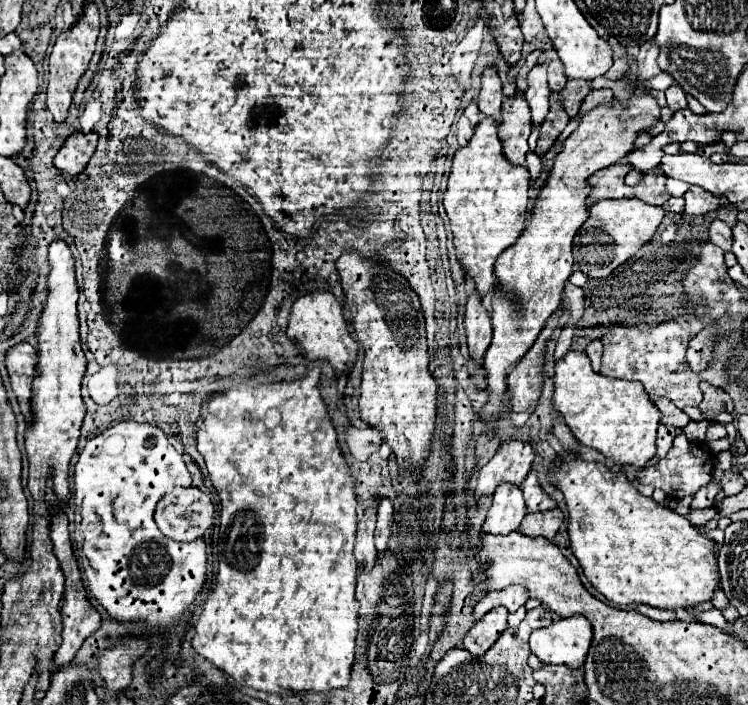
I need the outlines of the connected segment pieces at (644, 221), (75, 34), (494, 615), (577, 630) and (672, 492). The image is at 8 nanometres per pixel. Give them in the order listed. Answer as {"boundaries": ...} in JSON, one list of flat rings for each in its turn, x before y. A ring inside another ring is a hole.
{"boundaries":[[[640,199,598,201,596,205,590,207,590,217,586,219,584,227,580,227,574,239,572,253,576,259,576,267,588,279,608,277,616,267,620,267,624,261,634,257,640,251,640,247,654,237,662,219,664,219,662,207,642,203]],[[86,3,84,15,78,19,78,23,74,27,70,27,68,31,60,33,54,43,54,49,50,55,50,77,48,77,48,91,46,91,48,101,46,103,48,103,48,111,54,115,56,123,66,121,66,117,68,117,68,109,72,105,76,85,78,85,80,77,86,73,88,63,94,55,94,43,96,43,98,31,100,31,98,7,94,3]],[[496,607,496,609,488,611,468,631,468,635,464,637,462,647,466,651,470,651,472,655,484,655,494,645,494,641,502,635,502,631,508,627,506,617,508,617,506,607]],[[572,615,552,623,550,627,536,629,530,635,530,651,542,661,550,665,570,665,570,669,580,669,584,665,586,653,592,643,592,625,582,615]],[[676,435,674,437,674,445,672,449,668,451,668,455,664,459,660,459,656,465,652,467,644,467,642,471,636,473,636,479,640,483,650,483,654,487,660,487,664,489,670,499,682,499,686,495,694,495,698,489,700,489,700,467,714,467,714,461,710,457,710,453,704,449,704,447,698,447,698,445,692,445,686,435]]]}

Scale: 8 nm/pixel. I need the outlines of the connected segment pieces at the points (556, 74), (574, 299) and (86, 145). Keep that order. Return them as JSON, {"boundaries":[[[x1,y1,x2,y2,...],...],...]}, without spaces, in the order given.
{"boundaries":[[[554,59,548,63,548,87,550,91,562,91,566,85,566,75,564,75,564,67,560,63,560,59]],[[566,283,564,293,566,293,568,303,570,303,570,319,564,325,564,331,566,331,566,329,574,329,578,325,582,313,584,313,584,291,578,289,578,287,574,287,572,283]],[[94,131,88,135,84,133,70,135,62,145,62,149,58,151,58,155,54,157,56,169,68,175,80,175,86,169,90,157,94,155,96,143,98,143,98,135]]]}

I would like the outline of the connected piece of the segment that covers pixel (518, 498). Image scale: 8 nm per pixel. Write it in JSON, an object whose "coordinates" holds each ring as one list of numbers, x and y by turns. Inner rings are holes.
{"coordinates":[[502,483,492,499,492,507,488,509,486,521,480,529,480,535,508,535,518,531,522,519,526,515,526,505,522,497,522,489,510,483]]}

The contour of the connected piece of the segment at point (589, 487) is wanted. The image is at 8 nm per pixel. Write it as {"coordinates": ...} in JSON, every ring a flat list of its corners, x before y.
{"coordinates":[[576,453,560,455,560,463,550,469,548,481,562,491,568,507,570,547,588,581,612,603,646,603,658,609,692,607,712,599,718,585,718,563,712,553,714,543,676,511,644,497,622,473,614,473,602,461,584,461]]}

